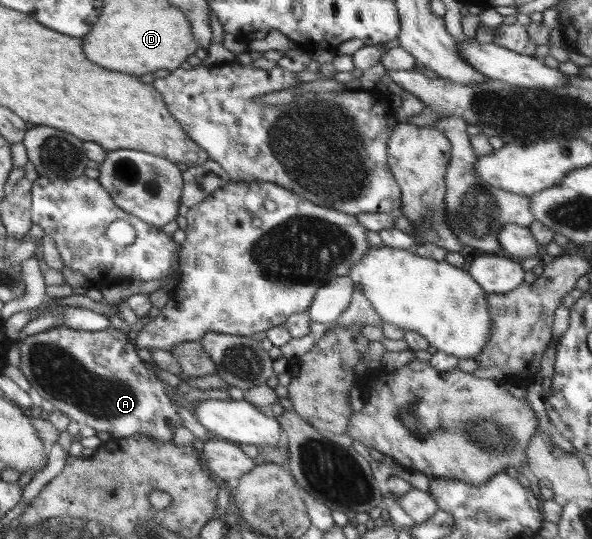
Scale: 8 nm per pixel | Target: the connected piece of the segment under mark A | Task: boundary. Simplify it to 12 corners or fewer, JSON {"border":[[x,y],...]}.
{"border":[[109,326],[24,336],[40,399],[114,439],[169,442],[176,387]]}

